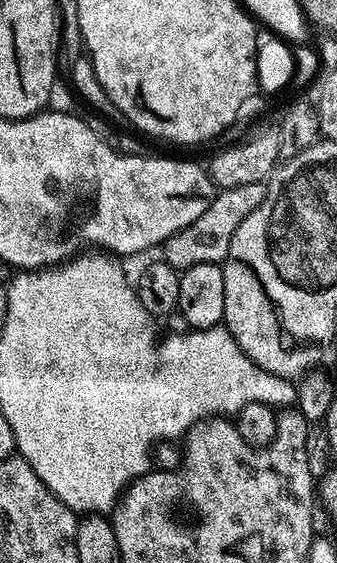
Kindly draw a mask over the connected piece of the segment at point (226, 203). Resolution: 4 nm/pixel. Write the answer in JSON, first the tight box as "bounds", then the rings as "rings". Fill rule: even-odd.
{"bounds":[162,182,264,272],"rings":[[[264,182],[254,184],[238,184],[238,188],[233,190],[220,190],[216,199],[194,220],[194,224],[186,224],[174,236],[170,236],[162,243],[162,261],[170,264],[175,270],[181,272],[189,270],[194,264],[210,264],[211,262],[220,264],[230,252],[230,240],[234,240],[234,232],[258,204],[262,204],[264,199]]]}

